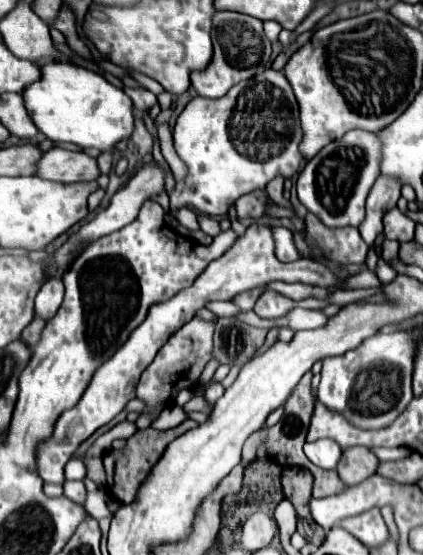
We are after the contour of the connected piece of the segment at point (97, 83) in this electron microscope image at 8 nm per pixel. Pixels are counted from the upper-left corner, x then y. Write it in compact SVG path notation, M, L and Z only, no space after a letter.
M50 61L42 65L40 81L32 83L22 97L36 127L52 141L76 143L82 149L94 147L110 151L134 131L134 107L128 95L98 73L72 63Z

